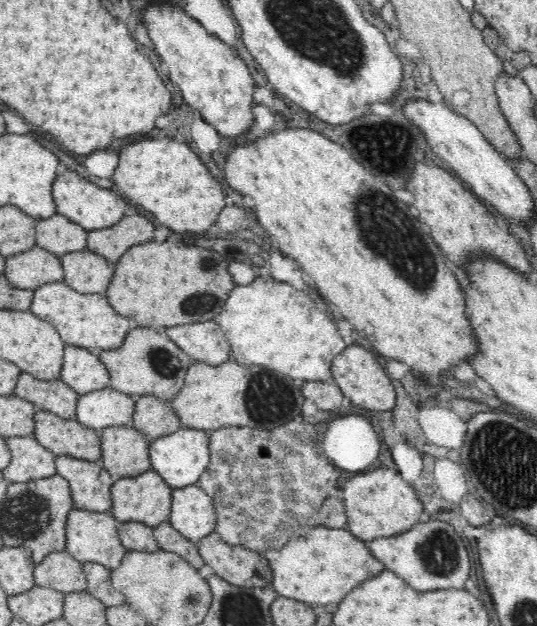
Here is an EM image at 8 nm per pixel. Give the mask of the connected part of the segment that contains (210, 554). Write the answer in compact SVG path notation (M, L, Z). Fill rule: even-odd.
M214 532L201 538L196 548L203 561L213 568L215 575L235 586L272 586L271 571L263 552L231 546Z

